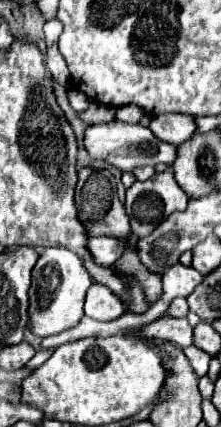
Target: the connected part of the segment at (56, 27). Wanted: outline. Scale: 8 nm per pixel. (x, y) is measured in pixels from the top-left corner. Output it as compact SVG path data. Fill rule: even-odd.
M55 17L54 19L45 23L43 30L45 34L45 42L47 46L51 46L57 43L63 30L63 26L62 23Z

